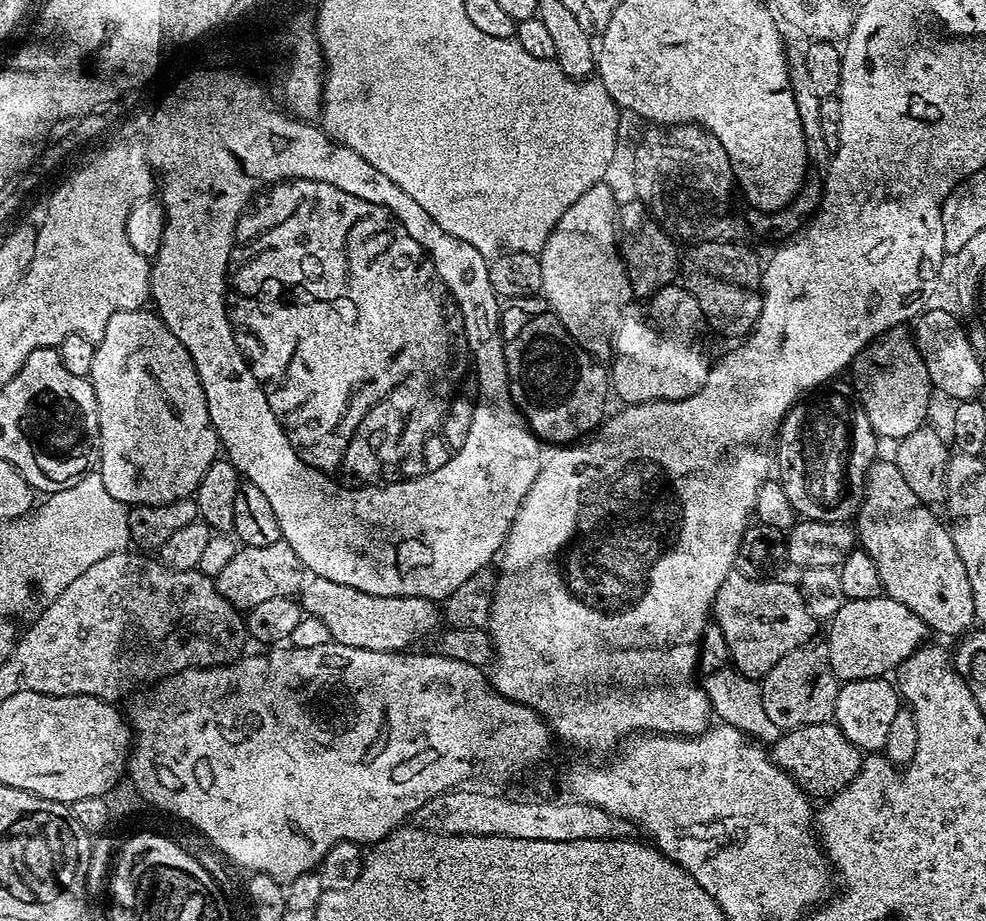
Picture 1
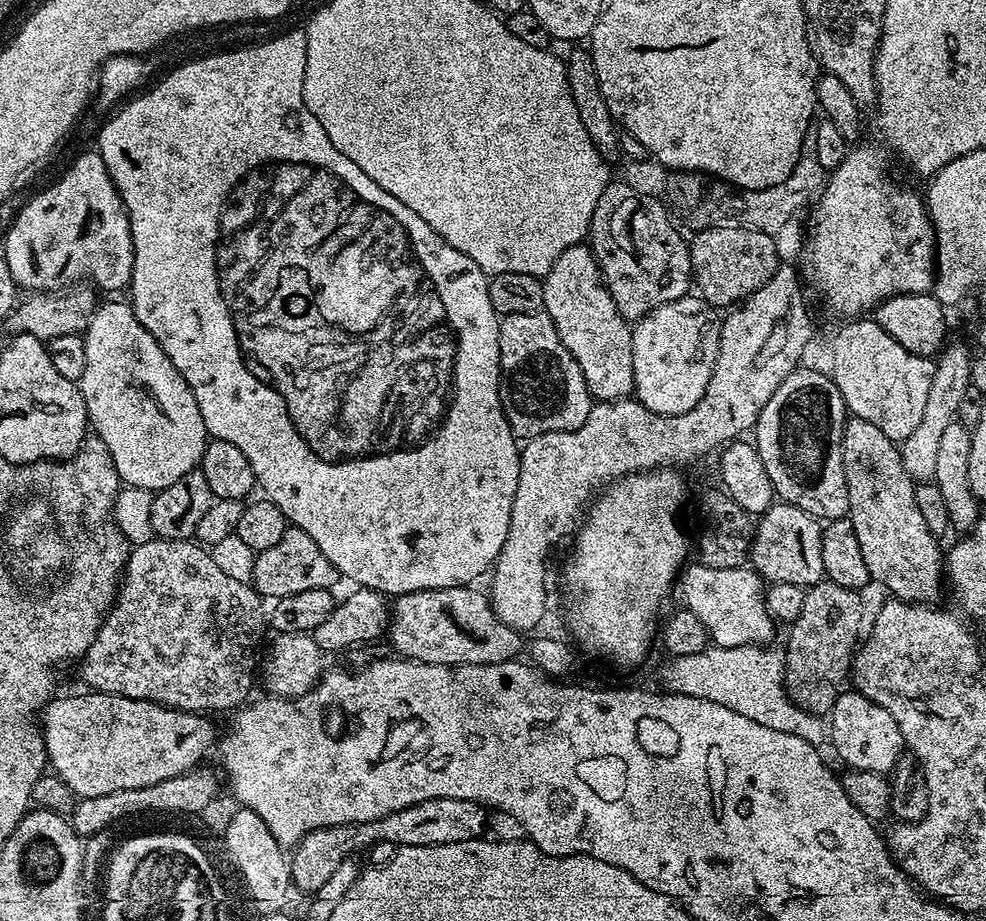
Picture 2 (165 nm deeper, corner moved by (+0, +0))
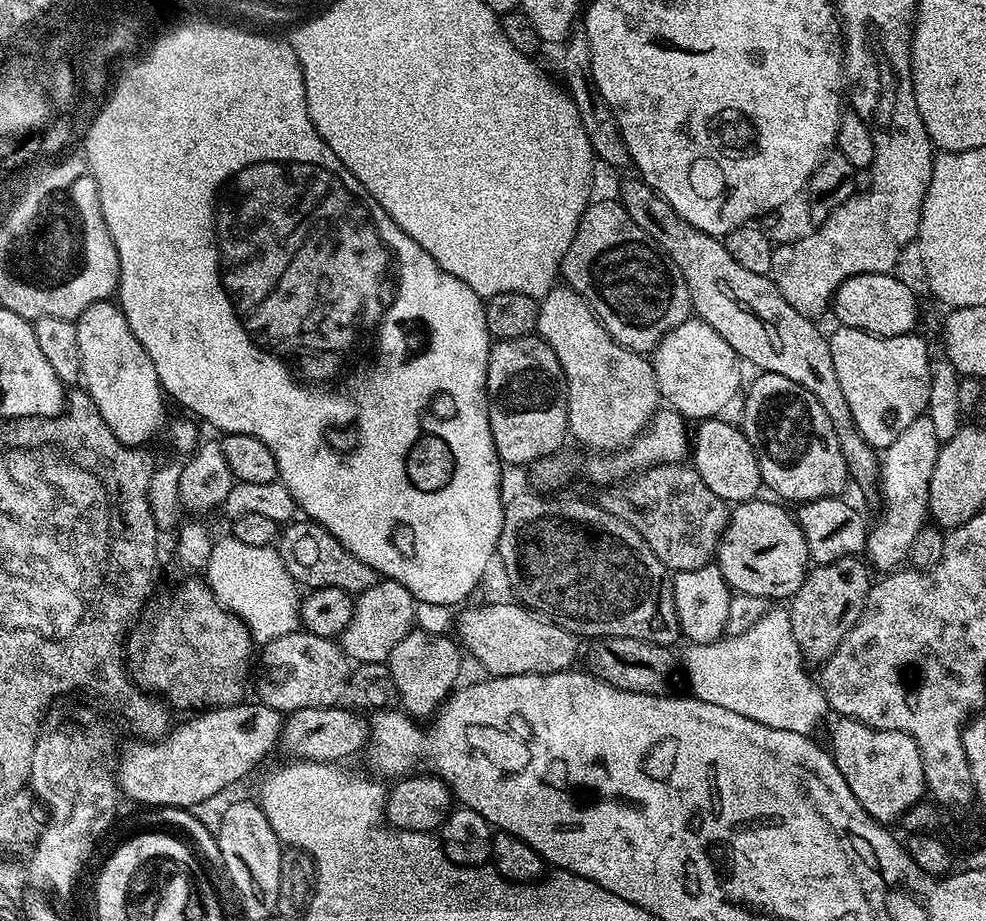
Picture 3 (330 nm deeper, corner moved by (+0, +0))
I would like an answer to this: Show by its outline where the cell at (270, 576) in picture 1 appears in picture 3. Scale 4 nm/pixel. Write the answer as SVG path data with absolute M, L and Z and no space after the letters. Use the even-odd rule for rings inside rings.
M307 518L289 523L279 533L278 551L286 570L294 577L297 585L308 590L334 586L338 590L359 594L370 590L370 586L374 586L378 579L374 569L366 566L362 558L354 558L354 554L350 554L350 550L346 550L346 546L342 546L334 534Z

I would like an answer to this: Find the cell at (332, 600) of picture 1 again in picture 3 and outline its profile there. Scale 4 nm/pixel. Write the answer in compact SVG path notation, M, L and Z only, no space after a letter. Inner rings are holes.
M519 602L485 604L482 608L465 607L460 621L455 621L454 632L463 651L472 655L489 677L554 674L569 671L575 665L572 663L576 660L578 640L571 632Z

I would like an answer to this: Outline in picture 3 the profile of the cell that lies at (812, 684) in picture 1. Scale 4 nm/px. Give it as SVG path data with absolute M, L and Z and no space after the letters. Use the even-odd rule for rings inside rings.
M847 556L838 562L821 564L809 571L802 586L790 597L788 617L794 630L794 642L798 642L798 650L809 665L823 665L858 622L868 597L868 572L869 565L860 556Z

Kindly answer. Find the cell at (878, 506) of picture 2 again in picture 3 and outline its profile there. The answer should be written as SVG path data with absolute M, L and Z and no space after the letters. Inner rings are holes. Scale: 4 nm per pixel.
M639 178L626 181L620 188L618 203L626 210L626 214L630 214L630 218L634 218L634 222L640 229L646 230L646 234L650 234L650 238L658 242L658 246L670 257L674 266L678 266L690 290L693 313L710 326L714 326L714 330L718 330L718 334L722 334L722 338L730 342L730 346L736 351L741 361L748 363L749 360L760 372L782 374L782 378L790 378L790 382L798 382L806 386L806 390L810 390L810 394L814 394L814 398L822 402L822 410L826 410L834 426L834 434L838 434L838 446L842 446L842 458L848 467L849 477L855 483L857 480L864 488L870 487L871 484L873 487L878 480L878 452L877 449L868 445L866 438L862 438L850 414L846 394L842 394L842 386L838 386L838 374L834 374L834 358L830 354L828 336L820 333L820 328L816 325L819 323L811 316L798 314L798 310L794 310L794 306L790 306L786 298L782 298L771 275L754 274L751 270L746 270L746 266L734 262L734 258L730 258L730 250L726 250L721 237L711 236L690 226L690 222L686 222L686 218L679 216L646 181Z

